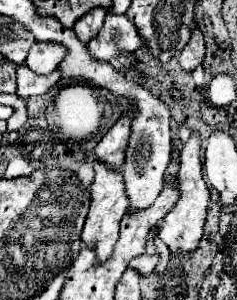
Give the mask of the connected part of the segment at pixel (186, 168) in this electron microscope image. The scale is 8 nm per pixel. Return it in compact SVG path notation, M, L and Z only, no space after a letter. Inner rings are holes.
M197 131L191 133L191 137L187 139L187 143L181 149L181 167L177 173L179 179L179 187L181 187L181 197L177 201L177 205L163 217L161 223L161 231L159 237L165 241L165 245L173 251L173 253L183 253L187 255L189 251L193 251L199 245L199 239L203 235L203 223L205 223L205 213L207 213L207 205L209 205L209 187L203 179L203 163L201 163L201 135Z

